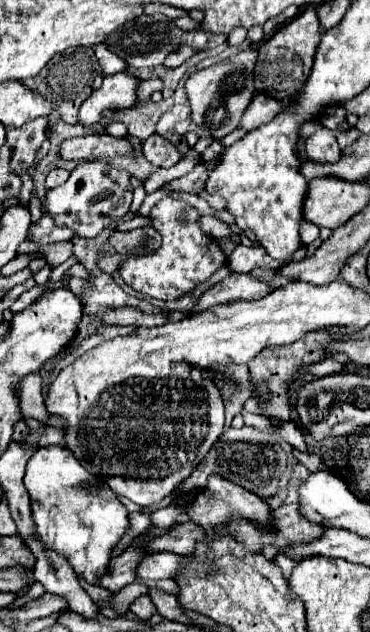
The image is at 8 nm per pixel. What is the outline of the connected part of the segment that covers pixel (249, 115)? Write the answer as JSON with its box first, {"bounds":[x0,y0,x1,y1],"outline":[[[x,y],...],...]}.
{"bounds":[242,93,282,131],"outline":[[[258,93],[246,109],[246,115],[242,115],[242,129],[252,131],[264,123],[270,123],[278,113],[282,113],[282,103],[270,95]]]}

